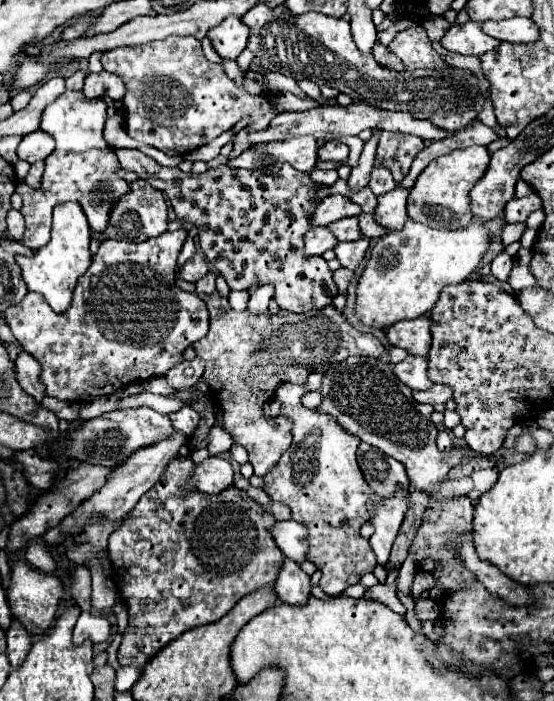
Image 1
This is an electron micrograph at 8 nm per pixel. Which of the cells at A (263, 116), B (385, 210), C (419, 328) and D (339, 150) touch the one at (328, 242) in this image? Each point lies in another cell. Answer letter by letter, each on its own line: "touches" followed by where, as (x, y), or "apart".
A: apart
B: apart
C: apart
D: apart

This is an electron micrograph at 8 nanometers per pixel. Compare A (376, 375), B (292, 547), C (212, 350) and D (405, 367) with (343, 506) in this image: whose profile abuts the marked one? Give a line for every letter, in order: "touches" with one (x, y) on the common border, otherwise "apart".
A: touches (339, 423)
B: touches (308, 534)
C: touches (289, 446)
D: apart

